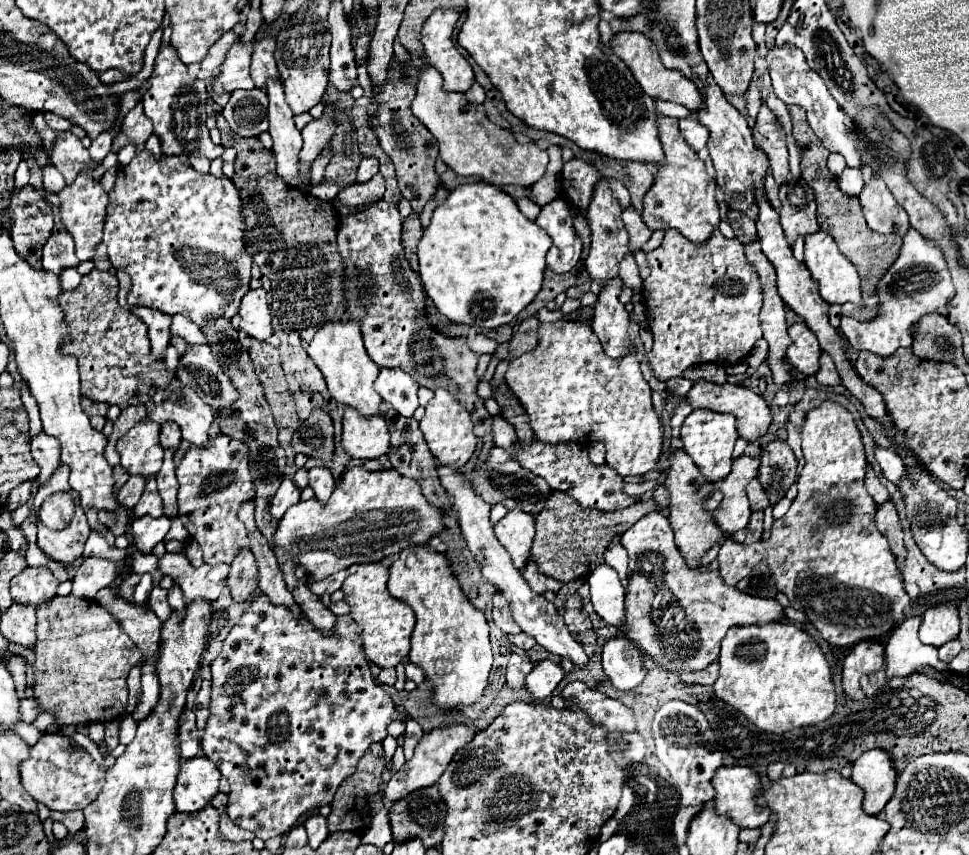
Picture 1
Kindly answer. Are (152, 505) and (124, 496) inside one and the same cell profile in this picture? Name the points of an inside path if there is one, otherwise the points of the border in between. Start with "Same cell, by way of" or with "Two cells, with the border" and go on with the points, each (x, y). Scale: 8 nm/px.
Two cells, with the border (131, 512), (133, 508), (138, 504), (138, 501), (140, 500), (142, 493), (144, 492), (146, 478)

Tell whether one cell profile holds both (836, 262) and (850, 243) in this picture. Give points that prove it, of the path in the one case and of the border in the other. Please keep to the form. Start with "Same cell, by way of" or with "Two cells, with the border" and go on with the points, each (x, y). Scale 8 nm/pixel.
Two cells, with the border (820, 230), (826, 231), (826, 233), (829, 233), (834, 238), (834, 241), (838, 244), (838, 249), (856, 267), (861, 281), (861, 294)

